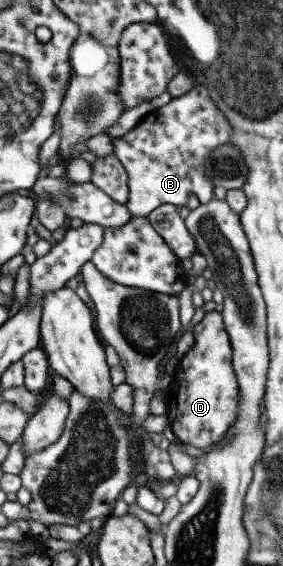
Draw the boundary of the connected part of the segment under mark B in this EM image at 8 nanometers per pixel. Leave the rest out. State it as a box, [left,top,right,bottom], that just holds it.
[112,85,228,217]

